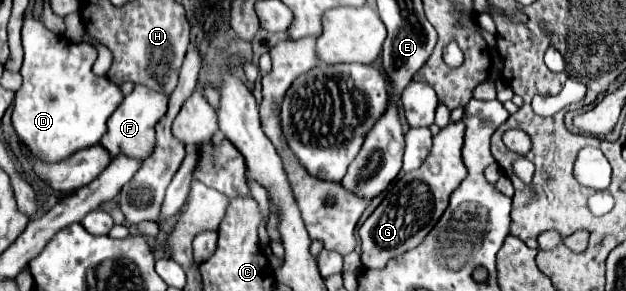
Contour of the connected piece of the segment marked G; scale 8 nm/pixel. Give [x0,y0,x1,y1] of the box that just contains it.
[359,121,467,269]

